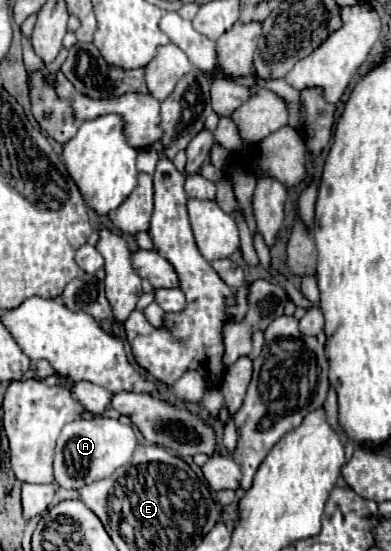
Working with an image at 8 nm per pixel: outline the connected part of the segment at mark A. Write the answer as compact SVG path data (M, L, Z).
M75 419L67 423L55 445L55 481L65 489L81 489L83 485L111 477L117 467L131 461L137 447L137 435L131 425L123 425L117 419Z

